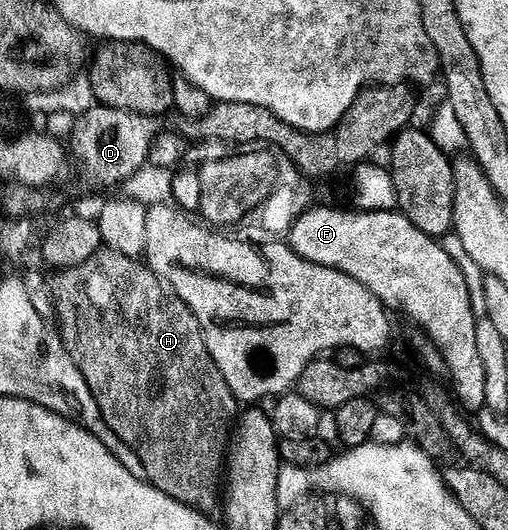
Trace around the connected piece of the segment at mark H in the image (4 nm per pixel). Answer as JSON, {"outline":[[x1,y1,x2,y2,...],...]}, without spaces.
{"outline":[[111,250,97,252,94,258,90,258,90,262,77,268,65,268,57,271,50,281,53,306,56,308,54,320,58,325,60,339,63,340,74,366,78,366,78,370,82,370,82,378,86,378,86,386,90,386,90,394,94,394,94,398,98,402,98,410,102,414,106,426,110,426,110,430,114,430,114,434,118,434,118,438,122,438,122,442,126,442,126,446,130,446,130,450,134,450,134,454,138,454,138,458,142,458,142,466,146,466,148,483,153,484,158,490,162,490,162,494,182,502,196,512,215,513,215,508,217,511,222,504,222,481,226,476,229,440,232,439,234,425,238,419,238,409,236,410,238,401,230,390,230,386,226,386,226,378,222,378,216,363,210,358,208,347,204,341,204,331,200,328,198,318,194,318,194,314,165,287,160,277,156,276,151,268,129,256,122,256]]}

